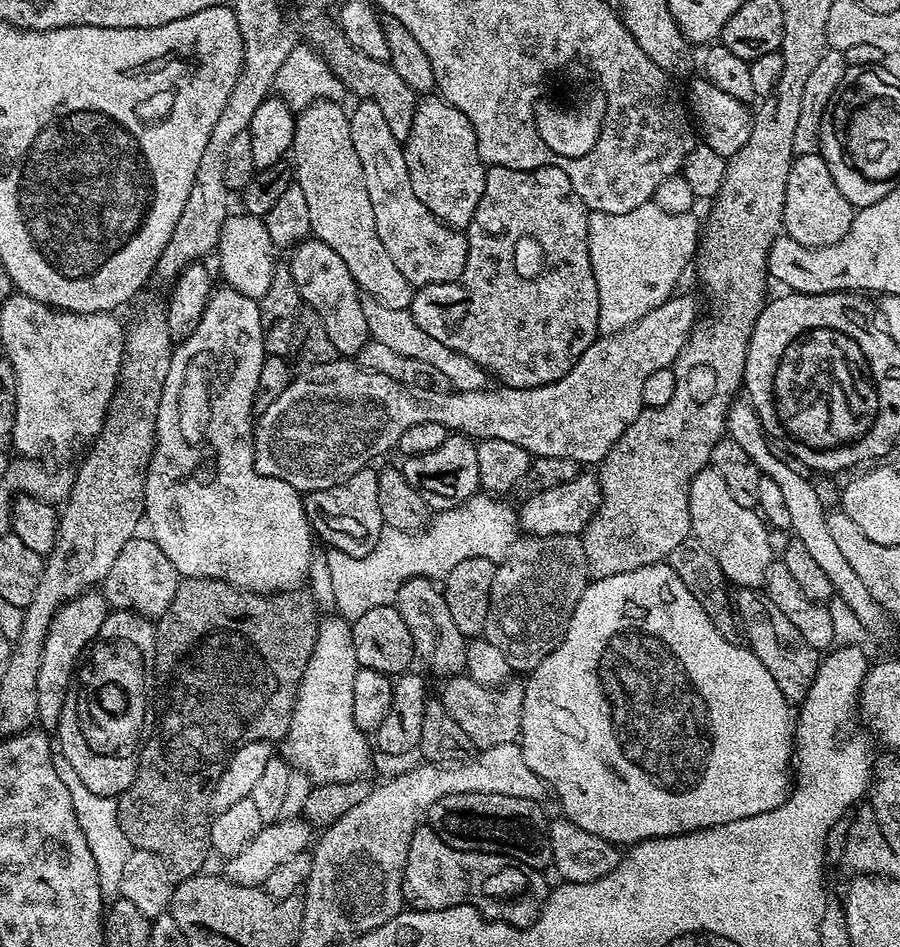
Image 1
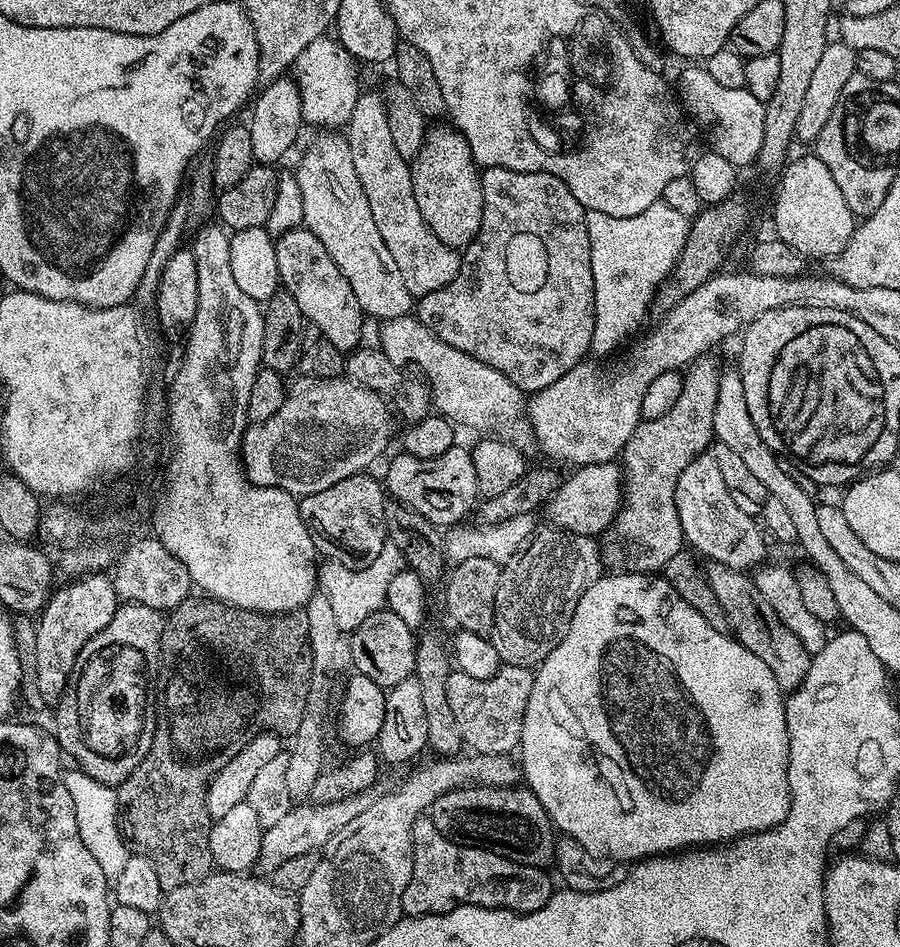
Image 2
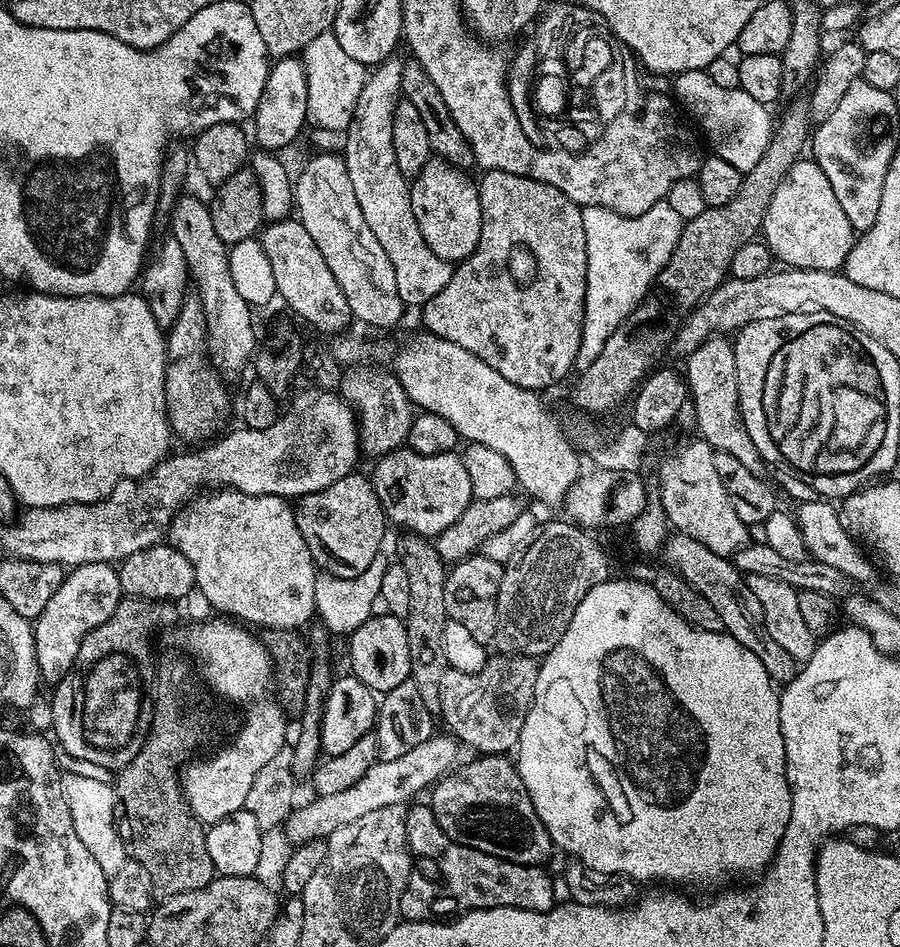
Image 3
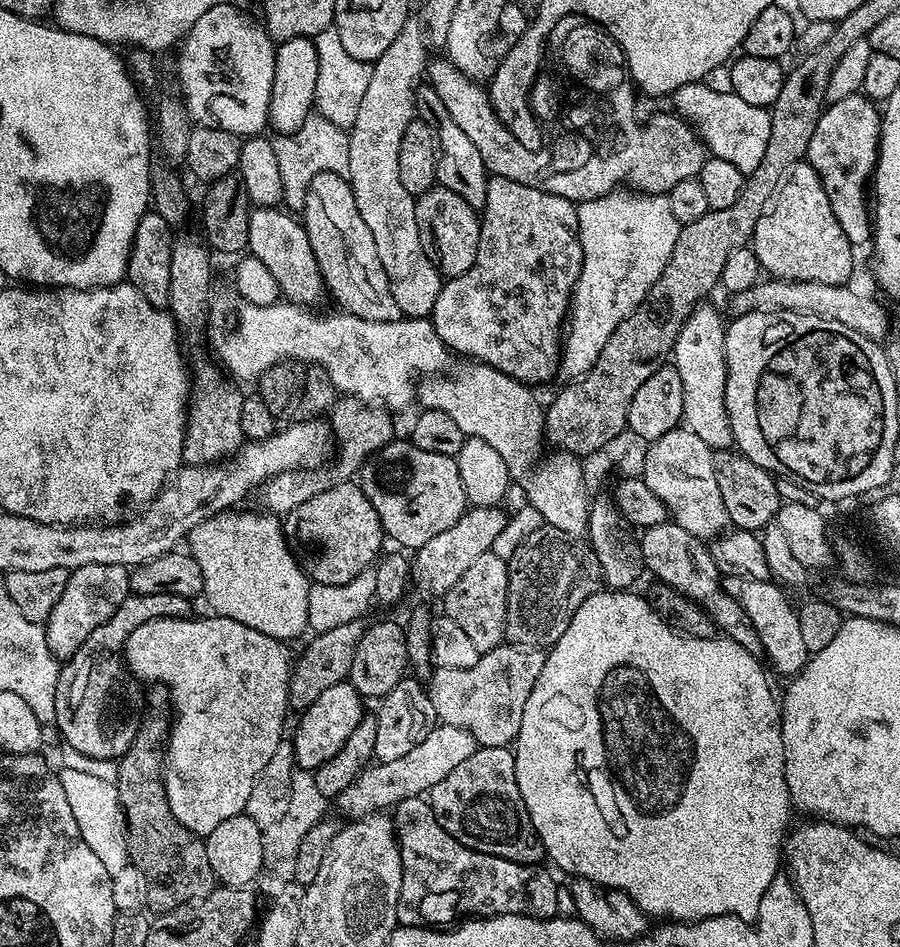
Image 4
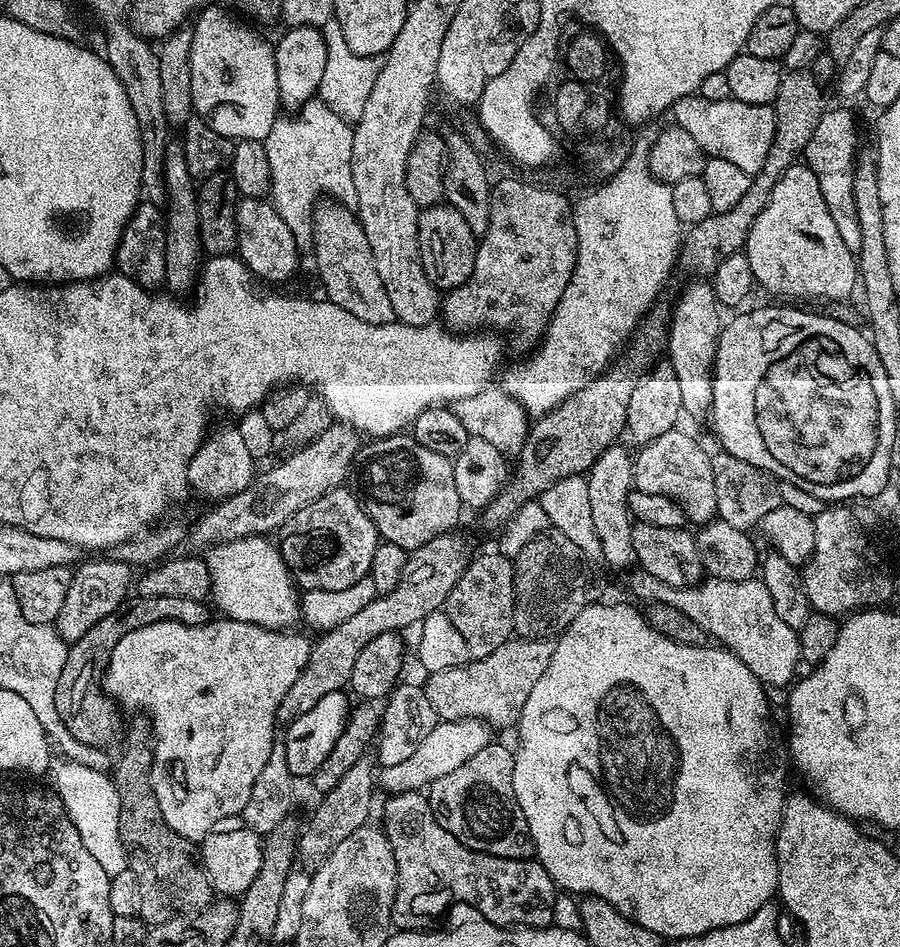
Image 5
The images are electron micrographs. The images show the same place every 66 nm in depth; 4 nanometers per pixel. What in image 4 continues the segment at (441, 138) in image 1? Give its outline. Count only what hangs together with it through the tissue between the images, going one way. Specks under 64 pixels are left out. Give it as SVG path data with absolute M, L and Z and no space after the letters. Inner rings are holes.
M434 186L416 197L416 217L424 253L434 262L441 277L461 276L470 270L470 266L474 266L480 241L480 216L477 209L462 202L454 190Z

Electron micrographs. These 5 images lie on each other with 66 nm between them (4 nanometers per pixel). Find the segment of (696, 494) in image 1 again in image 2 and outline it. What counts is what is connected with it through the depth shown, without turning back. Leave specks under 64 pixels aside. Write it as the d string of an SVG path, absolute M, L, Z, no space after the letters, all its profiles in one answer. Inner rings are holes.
M712 455L696 456L690 466L678 474L676 505L678 522L682 522L682 534L687 547L701 557L709 556L709 561L741 570L755 569L765 559L766 536L761 525L730 498L730 490L726 490L726 481L718 471L718 466L714 466Z

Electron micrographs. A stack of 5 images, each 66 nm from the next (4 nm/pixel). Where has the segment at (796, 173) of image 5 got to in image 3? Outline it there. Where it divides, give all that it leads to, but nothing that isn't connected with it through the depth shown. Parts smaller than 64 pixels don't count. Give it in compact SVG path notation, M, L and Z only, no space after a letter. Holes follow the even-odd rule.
M823 182L817 184L796 184L793 188L788 186L770 198L762 240L768 245L773 257L779 263L781 260L781 265L839 272L850 254L854 236L849 231L849 222L840 215L841 206L834 189Z

